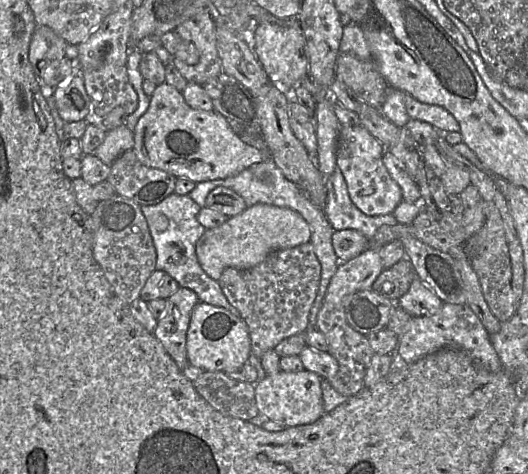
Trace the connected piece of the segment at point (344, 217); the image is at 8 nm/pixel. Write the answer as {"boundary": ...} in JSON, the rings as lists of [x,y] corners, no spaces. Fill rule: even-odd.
{"boundary":[[[338,168],[326,176],[326,188],[327,199],[322,210],[335,231],[352,229],[371,238],[380,227],[398,223],[392,214],[370,216],[360,211],[352,202],[343,174]]]}

